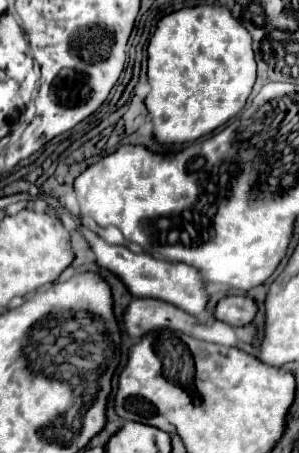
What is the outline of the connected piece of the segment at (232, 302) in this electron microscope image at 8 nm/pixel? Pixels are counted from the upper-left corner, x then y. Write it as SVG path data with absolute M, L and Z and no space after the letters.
M225 296L215 306L215 318L229 326L247 326L257 314L257 306L247 296Z

